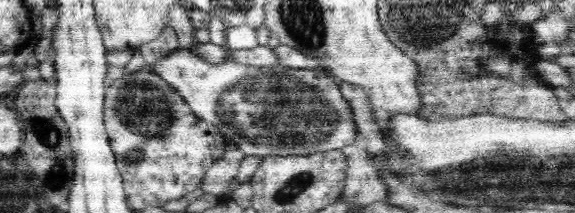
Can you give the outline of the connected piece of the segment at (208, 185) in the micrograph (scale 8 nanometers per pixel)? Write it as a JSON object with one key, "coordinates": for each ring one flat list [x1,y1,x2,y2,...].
{"coordinates":[[229,146,223,153,223,157,207,169,200,188,205,194,219,194,225,191,226,186,236,178,239,172,239,163,245,158,241,149]]}

